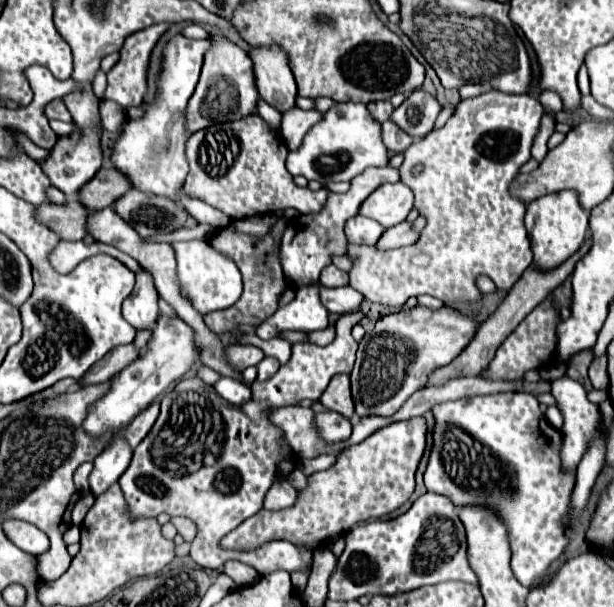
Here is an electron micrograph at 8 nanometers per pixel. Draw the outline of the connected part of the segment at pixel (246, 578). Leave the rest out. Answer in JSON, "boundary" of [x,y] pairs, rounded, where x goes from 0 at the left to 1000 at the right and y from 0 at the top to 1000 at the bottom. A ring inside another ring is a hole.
{"boundary":[[[370,924],[363,941],[386,960],[386,967],[412,964],[412,960],[419,960],[419,951],[422,951],[419,941],[412,941],[412,934],[406,934],[393,924]]]}

